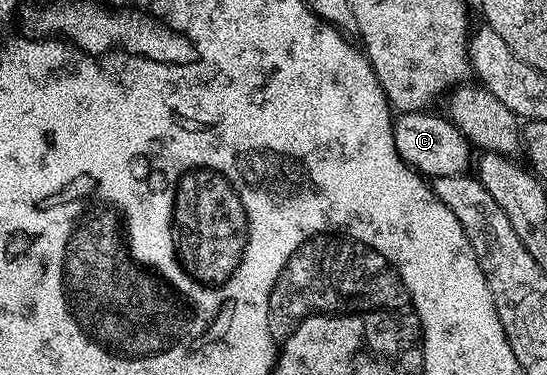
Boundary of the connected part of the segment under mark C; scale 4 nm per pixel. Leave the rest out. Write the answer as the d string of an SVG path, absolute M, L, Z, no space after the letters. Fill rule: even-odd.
M407 111L393 120L396 153L411 169L431 180L456 177L472 167L472 145L455 129L449 118L426 111Z

